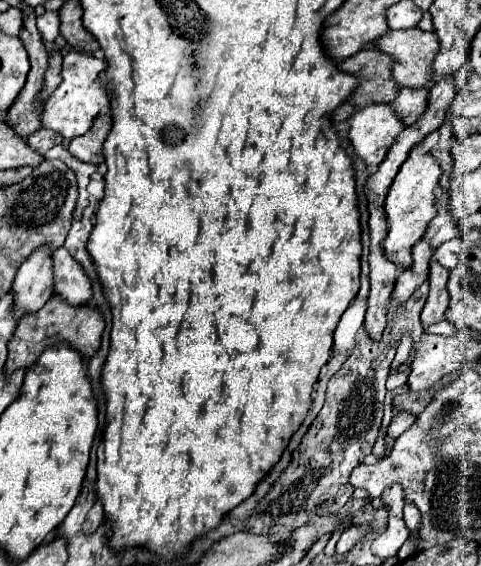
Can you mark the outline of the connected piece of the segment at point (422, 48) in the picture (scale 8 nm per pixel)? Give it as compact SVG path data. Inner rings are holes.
M419 28L389 30L387 34L383 34L381 40L377 40L377 46L379 46L379 50L383 50L395 58L393 78L399 82L399 86L431 88L435 84L433 60L435 60L435 54L439 54L439 38L435 36L435 32L423 32Z

